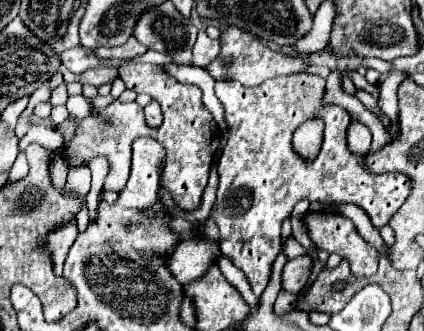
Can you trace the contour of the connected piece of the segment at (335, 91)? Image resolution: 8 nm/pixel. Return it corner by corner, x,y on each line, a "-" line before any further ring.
339,69
331,71
326,78
325,103
335,103
335,105
341,105
341,107
351,107
351,109
347,109
351,115
361,115
361,113
367,111
367,107
363,107
363,103
355,95
343,91

